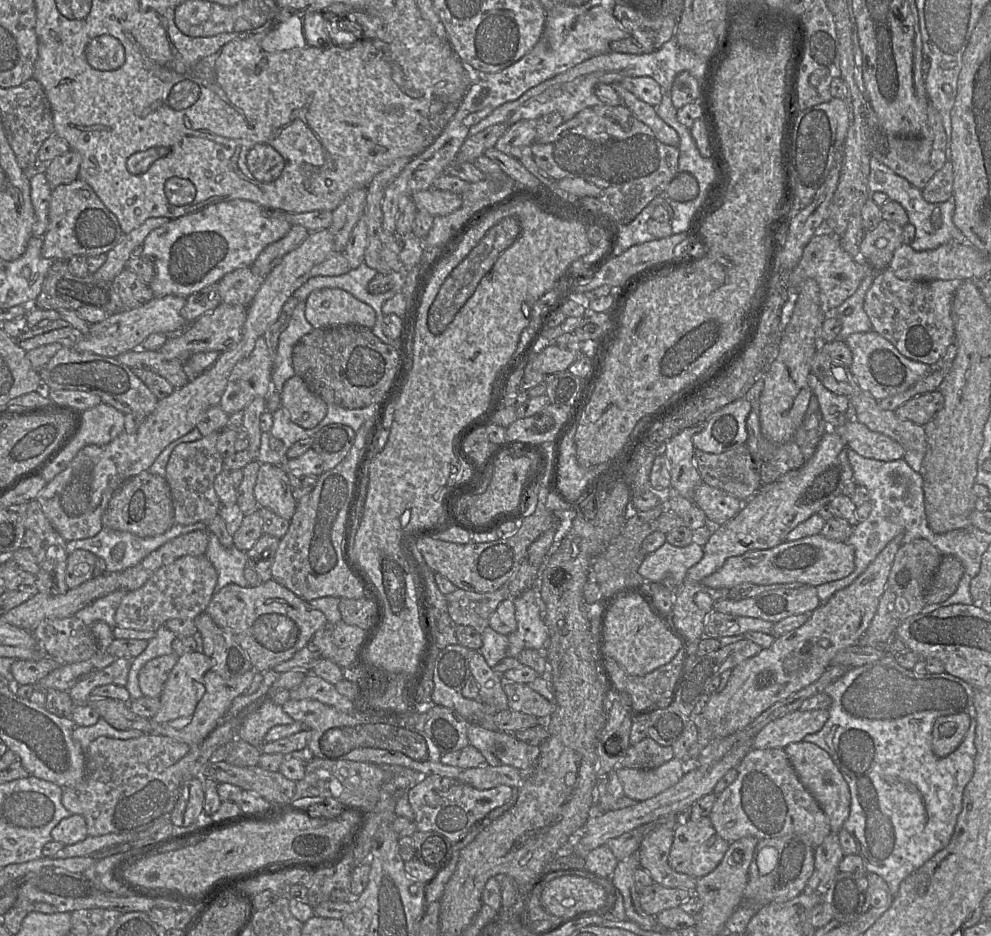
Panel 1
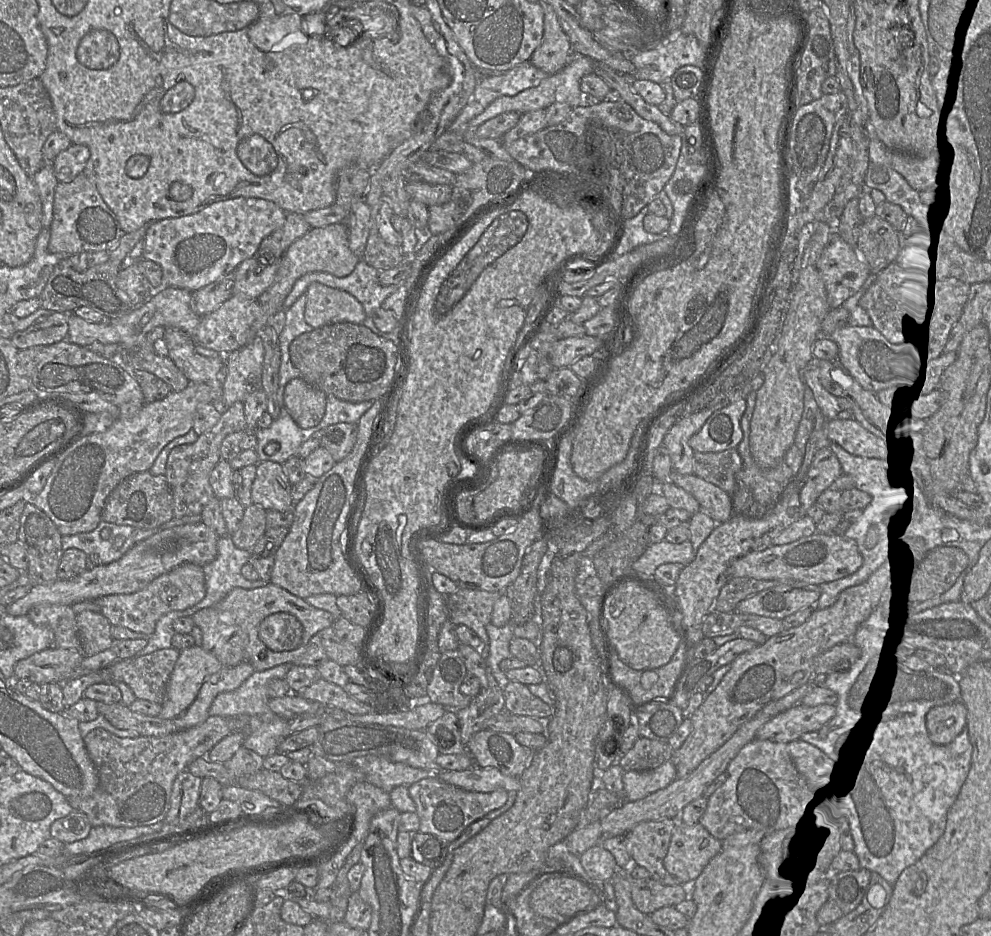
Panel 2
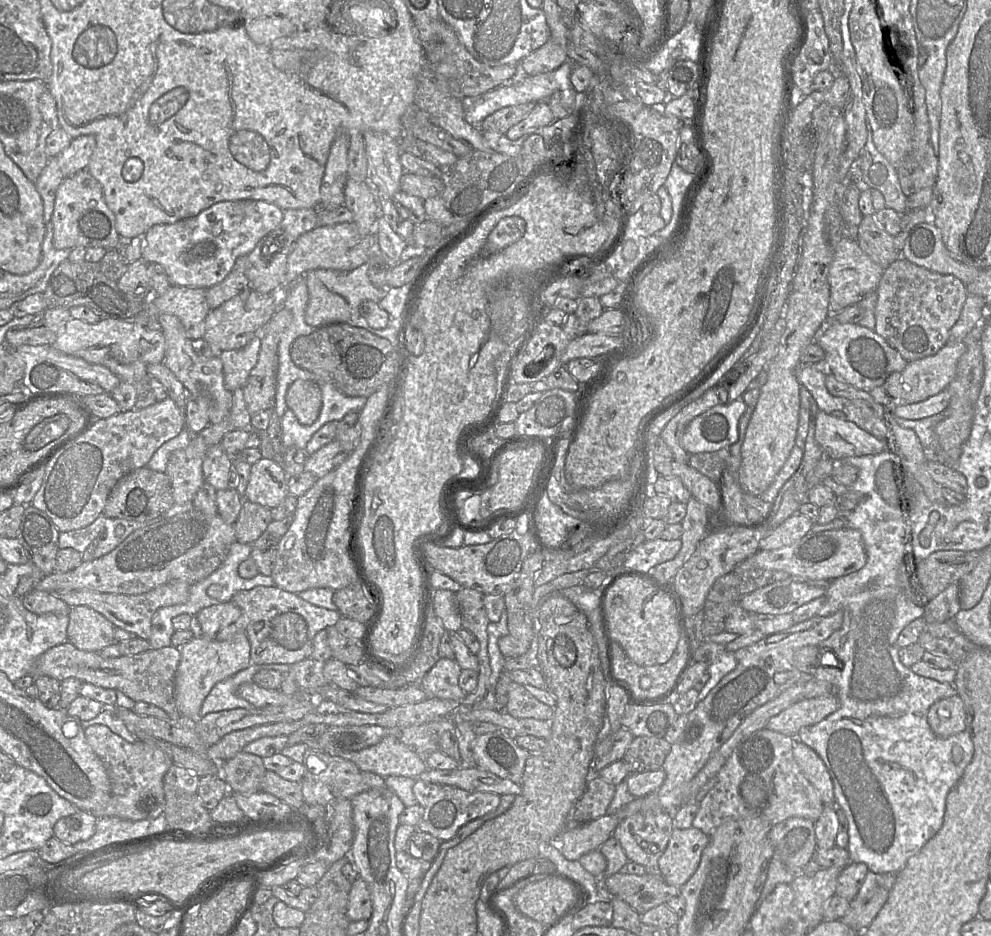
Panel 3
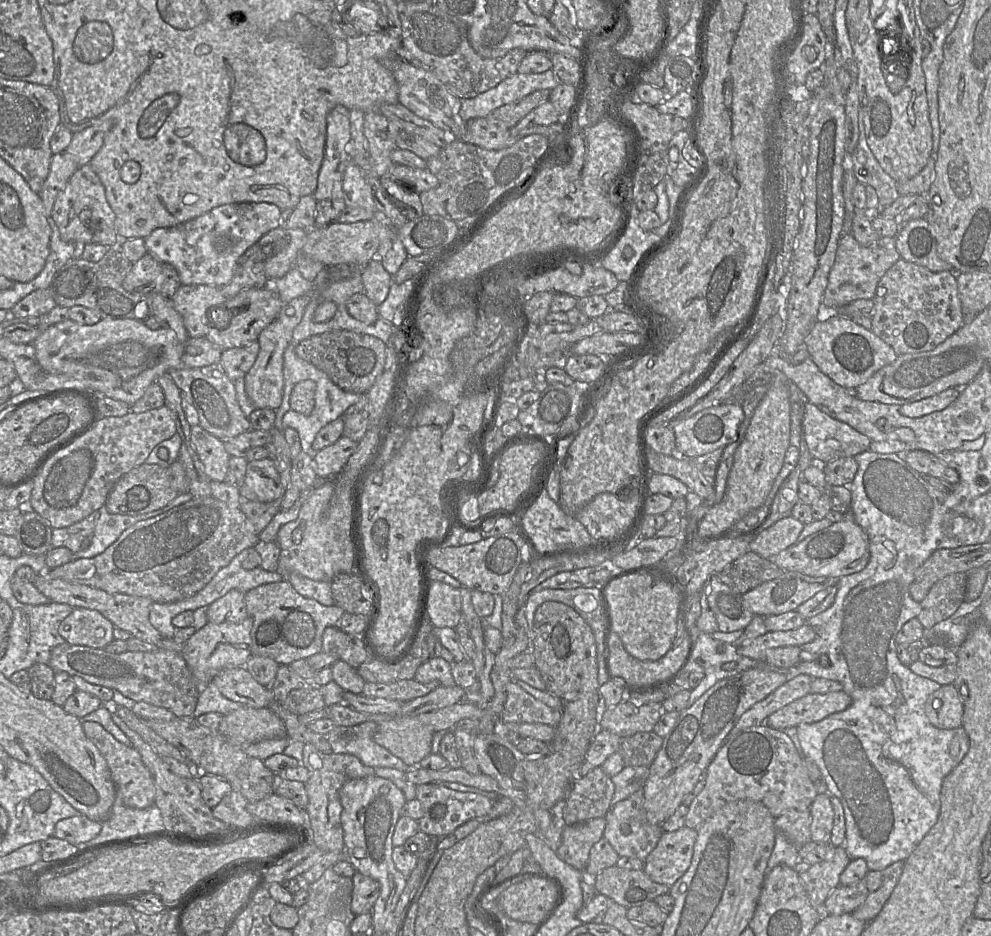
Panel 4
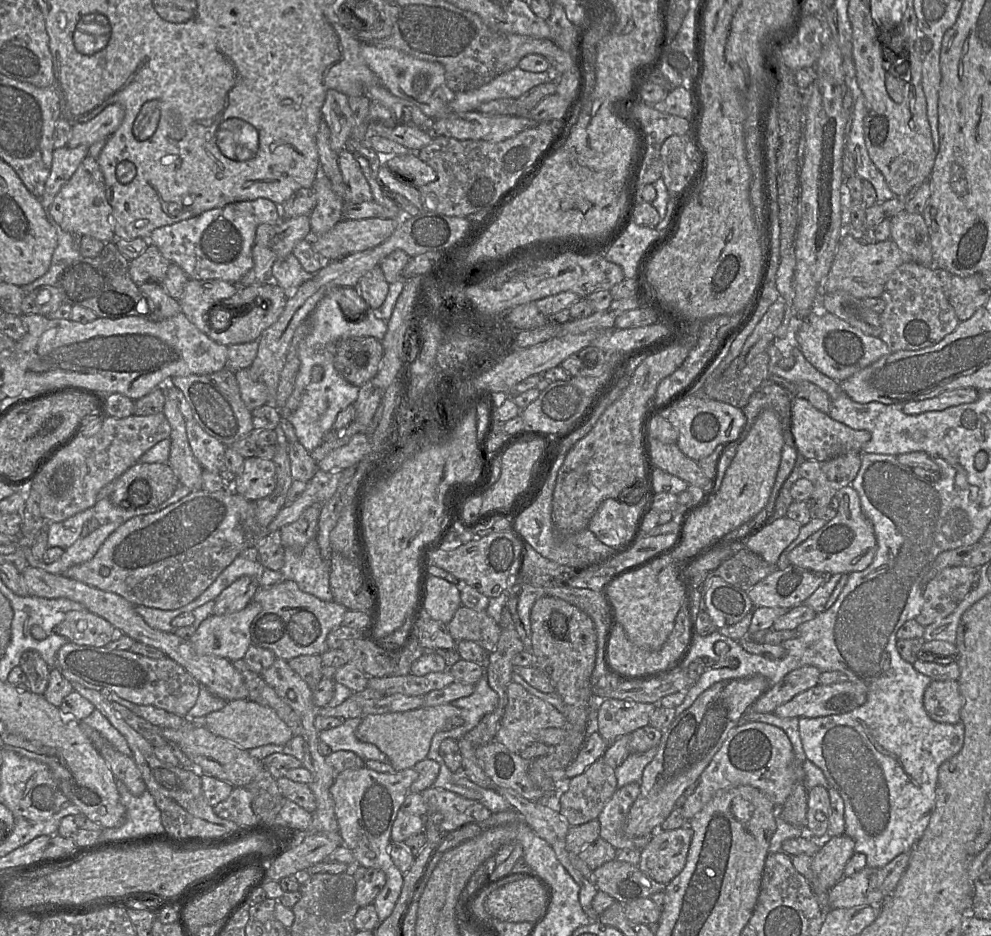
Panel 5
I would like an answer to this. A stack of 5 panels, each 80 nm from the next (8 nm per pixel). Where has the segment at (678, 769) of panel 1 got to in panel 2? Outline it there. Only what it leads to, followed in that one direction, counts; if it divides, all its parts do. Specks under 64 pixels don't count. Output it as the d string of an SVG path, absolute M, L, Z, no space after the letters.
M668 761L654 770L625 771L622 797L628 801L637 801L664 789L676 779L677 771L672 761Z

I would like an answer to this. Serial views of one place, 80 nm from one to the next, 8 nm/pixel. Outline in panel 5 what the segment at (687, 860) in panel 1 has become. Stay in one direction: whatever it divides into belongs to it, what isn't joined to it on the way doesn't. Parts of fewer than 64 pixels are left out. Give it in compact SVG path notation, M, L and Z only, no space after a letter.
M685 825L671 831L658 830L641 850L638 868L651 879L668 884L686 865L693 830Z

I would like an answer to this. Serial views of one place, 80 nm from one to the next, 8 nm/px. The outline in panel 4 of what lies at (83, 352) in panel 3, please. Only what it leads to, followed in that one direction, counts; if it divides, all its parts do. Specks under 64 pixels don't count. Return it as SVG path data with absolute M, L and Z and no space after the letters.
M71 319L45 329L32 343L39 364L49 373L63 374L82 381L87 389L99 396L107 396L127 403L130 407L138 401L157 378L172 369L202 368L219 363L222 350L207 337L191 338L181 343L169 328L152 330L134 319L100 319L93 325L79 324Z

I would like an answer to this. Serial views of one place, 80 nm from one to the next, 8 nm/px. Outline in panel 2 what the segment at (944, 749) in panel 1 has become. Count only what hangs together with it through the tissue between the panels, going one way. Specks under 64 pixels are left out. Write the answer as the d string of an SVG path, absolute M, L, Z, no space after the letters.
M962 701L933 707L926 715L929 736L937 745L951 743L967 726L967 708Z

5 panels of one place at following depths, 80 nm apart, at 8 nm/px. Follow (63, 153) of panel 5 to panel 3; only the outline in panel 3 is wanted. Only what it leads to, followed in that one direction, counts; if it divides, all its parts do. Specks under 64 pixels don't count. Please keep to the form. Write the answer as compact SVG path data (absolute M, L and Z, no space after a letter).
M52 157L34 183L42 198L45 223L51 223L56 192L64 179L57 157Z

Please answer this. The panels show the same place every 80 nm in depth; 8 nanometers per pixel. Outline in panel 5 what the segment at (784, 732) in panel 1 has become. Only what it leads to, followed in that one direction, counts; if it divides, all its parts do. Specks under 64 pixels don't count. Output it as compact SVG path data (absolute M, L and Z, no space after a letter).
M851 681L818 684L777 707L780 718L817 718L852 711L866 702L864 687Z

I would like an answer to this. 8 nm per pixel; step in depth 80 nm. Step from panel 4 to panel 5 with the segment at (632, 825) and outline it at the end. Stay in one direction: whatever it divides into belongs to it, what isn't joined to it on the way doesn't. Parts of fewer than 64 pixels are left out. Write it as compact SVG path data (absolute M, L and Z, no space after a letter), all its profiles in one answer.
M630 783L617 788L598 817L600 838L610 843L616 850L643 850L653 834L641 837L628 837L624 832L629 811L640 794L640 784Z

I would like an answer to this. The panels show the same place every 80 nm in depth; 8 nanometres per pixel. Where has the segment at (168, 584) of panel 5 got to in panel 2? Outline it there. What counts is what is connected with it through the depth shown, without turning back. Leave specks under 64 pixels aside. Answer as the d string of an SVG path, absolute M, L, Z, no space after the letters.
M203 522L161 529L136 543L116 561L86 569L70 579L58 578L52 583L33 585L26 596L7 606L6 612L13 616L23 616L27 615L34 605L41 603L72 606L84 601L95 601L102 596L138 592L155 578L181 564L192 563L203 568L216 558L219 538L218 534Z

